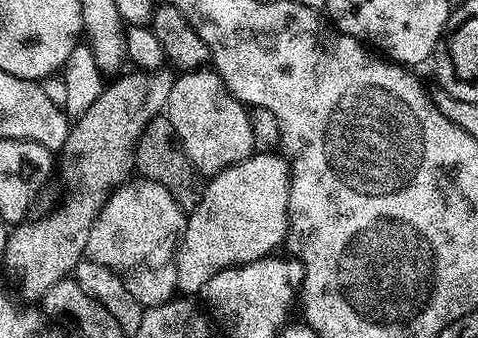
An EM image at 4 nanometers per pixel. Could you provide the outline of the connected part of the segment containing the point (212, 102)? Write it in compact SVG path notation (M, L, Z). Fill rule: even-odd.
M213 68L179 73L172 84L172 92L168 92L164 115L175 129L175 137L188 160L203 176L216 175L255 153L250 110L246 103L230 93Z

